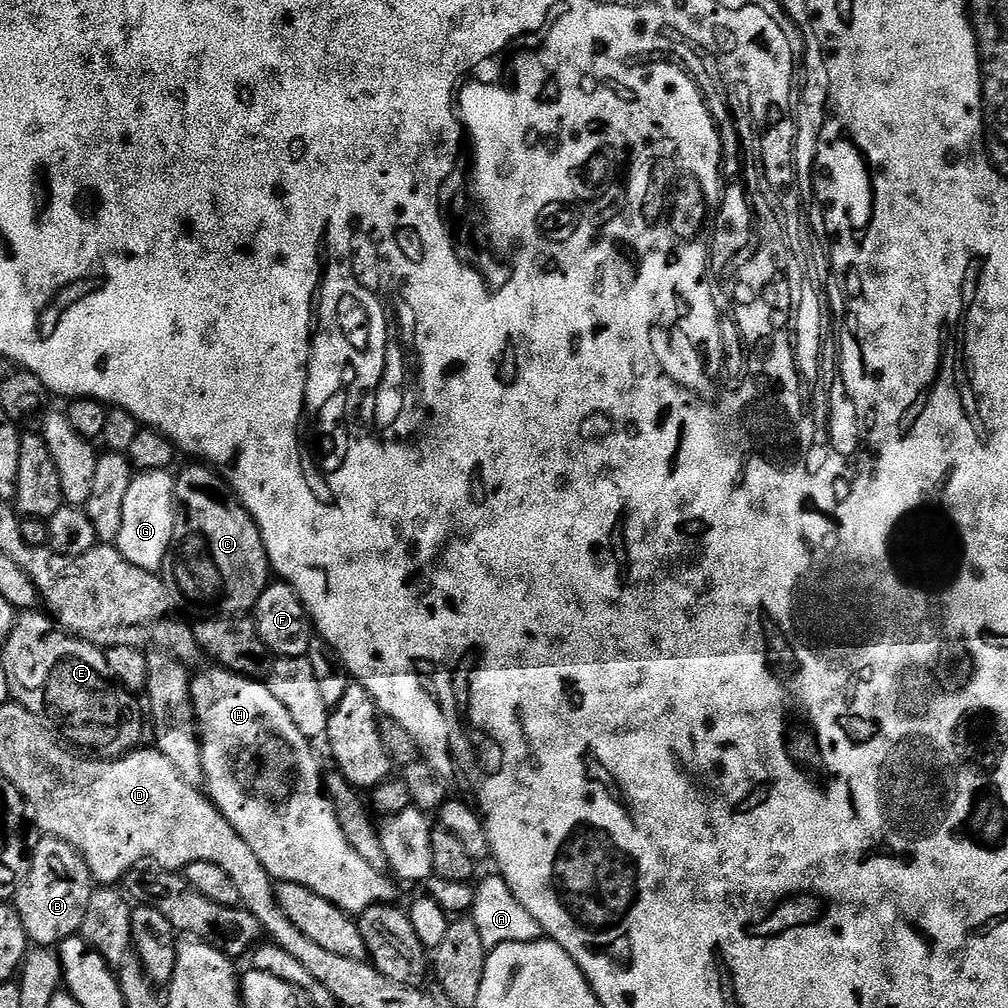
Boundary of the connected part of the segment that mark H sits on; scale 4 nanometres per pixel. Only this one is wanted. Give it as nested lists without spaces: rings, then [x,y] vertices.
[[[212,666],[209,669],[209,672],[195,673],[192,676],[192,708],[196,711],[196,723],[200,733],[200,749],[202,750],[206,785],[208,784],[206,790],[216,809],[226,818],[226,822],[230,822],[230,826],[234,826],[234,830],[238,830],[238,834],[242,834],[242,838],[249,844],[250,850],[254,850],[254,854],[258,854],[258,859],[262,861],[262,866],[266,866],[273,881],[298,882],[298,886],[306,886],[310,890],[314,890],[314,894],[322,894],[322,898],[334,902],[334,906],[338,906],[349,914],[365,912],[366,909],[373,908],[376,904],[393,903],[397,899],[395,897],[396,888],[387,880],[389,877],[385,873],[374,870],[374,866],[370,866],[370,862],[363,860],[358,854],[358,850],[354,850],[354,846],[350,846],[350,842],[346,840],[346,834],[342,832],[342,826],[336,817],[336,808],[327,794],[326,780],[322,772],[320,776],[320,760],[316,757],[315,750],[312,749],[313,741],[306,734],[302,734],[302,730],[298,730],[298,726],[294,724],[294,718],[290,718],[290,710],[286,710],[286,706],[282,706],[282,702],[278,702],[278,698],[274,698],[274,694],[270,694],[267,683],[250,680],[246,676],[228,672],[219,666]]]

